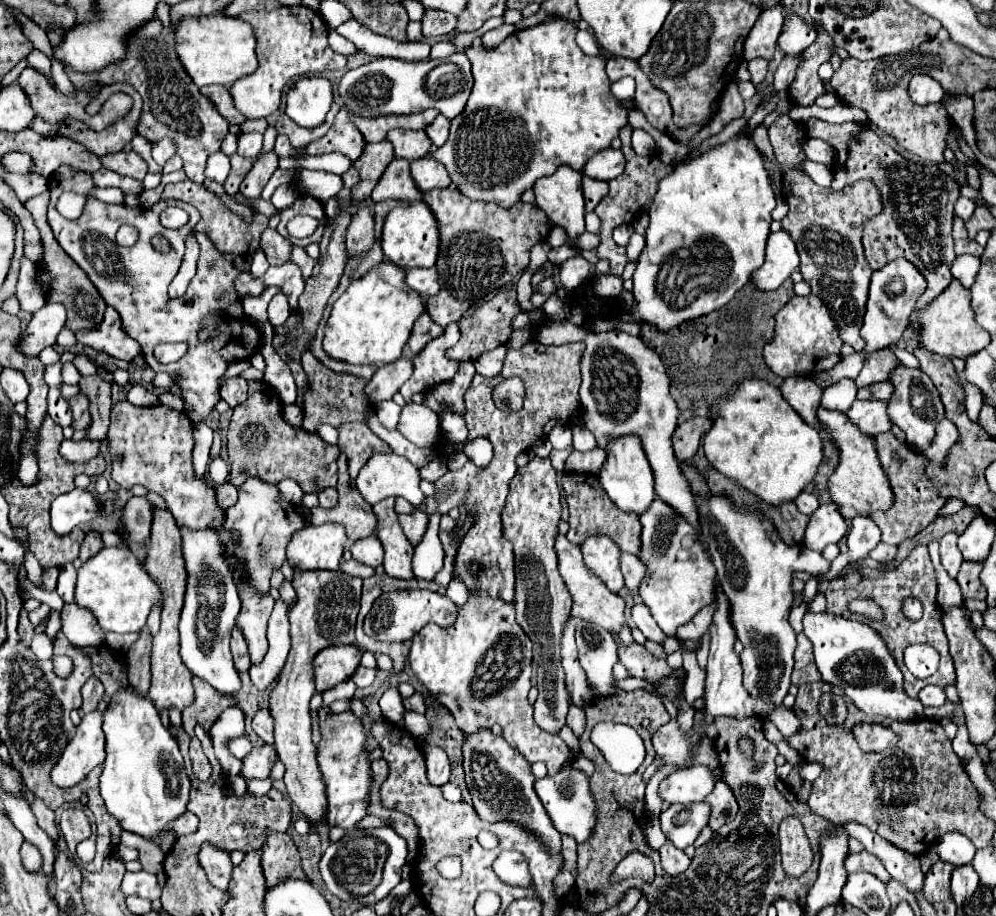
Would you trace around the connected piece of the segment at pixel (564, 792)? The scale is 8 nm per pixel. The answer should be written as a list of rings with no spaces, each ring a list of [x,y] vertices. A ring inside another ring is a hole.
[[[565,769],[561,773],[557,773],[553,779],[543,777],[535,781],[535,791],[539,795],[539,799],[543,801],[555,829],[559,833],[567,833],[571,837],[575,837],[577,843],[583,843],[585,839],[589,839],[593,823],[595,823],[595,803],[593,803],[593,795],[589,791],[589,777],[581,771],[575,769]]]

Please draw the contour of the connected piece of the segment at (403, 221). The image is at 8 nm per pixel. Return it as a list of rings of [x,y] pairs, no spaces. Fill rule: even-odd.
[[[423,201],[409,203],[405,209],[397,207],[389,211],[383,225],[381,235],[381,249],[383,257],[391,261],[393,265],[401,269],[415,269],[415,267],[433,267],[437,261],[437,247],[439,247],[439,235],[437,235],[437,223],[433,219],[433,213],[429,207],[425,207]]]

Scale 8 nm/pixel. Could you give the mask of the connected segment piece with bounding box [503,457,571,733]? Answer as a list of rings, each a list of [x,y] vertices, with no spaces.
[[[533,457],[533,461],[519,469],[509,485],[509,499],[503,515],[505,537],[515,547],[515,611],[517,623],[533,641],[533,663],[537,667],[539,699],[535,703],[535,721],[547,733],[559,733],[569,711],[569,695],[565,689],[565,673],[561,665],[561,633],[571,617],[571,595],[559,575],[553,539],[561,519],[557,473],[549,459]]]

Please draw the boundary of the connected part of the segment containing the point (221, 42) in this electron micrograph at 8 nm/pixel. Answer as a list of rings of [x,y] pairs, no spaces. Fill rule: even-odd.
[[[223,13],[203,17],[181,17],[175,23],[173,31],[175,31],[175,53],[197,87],[205,85],[231,87],[237,79],[257,69],[257,55],[255,55],[257,41],[253,29],[243,19],[227,17]]]

